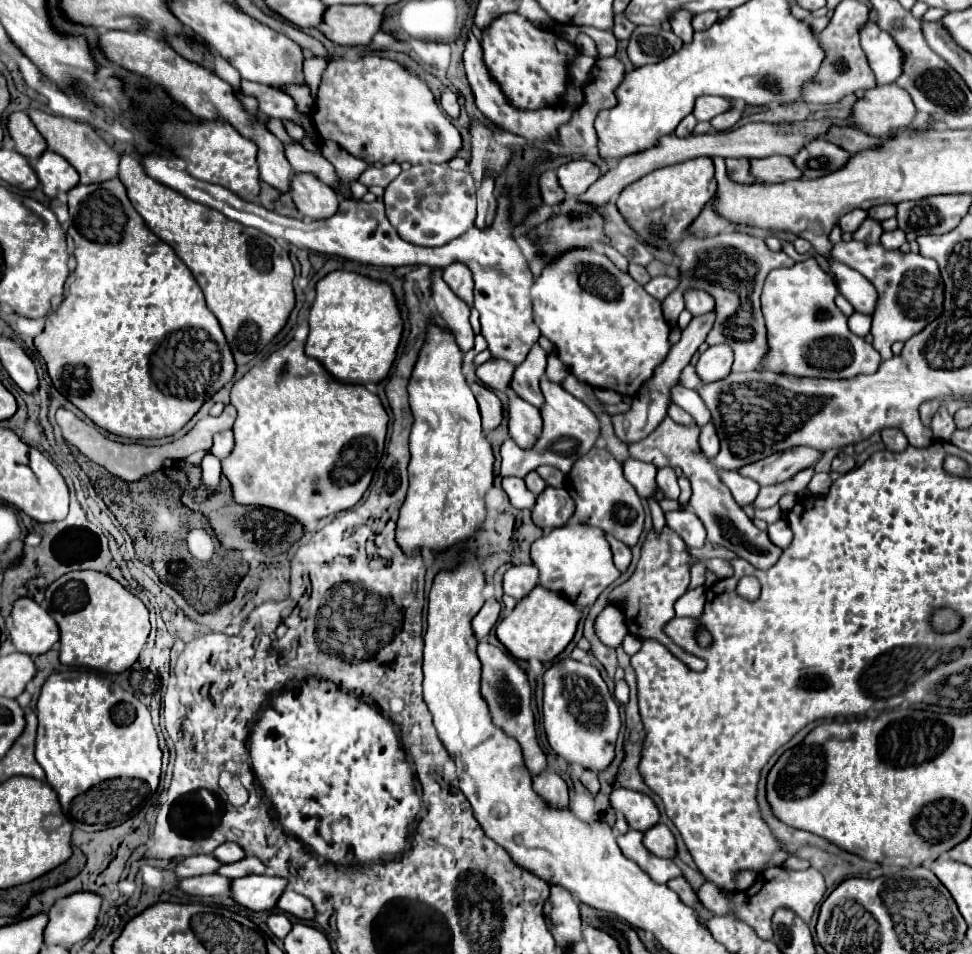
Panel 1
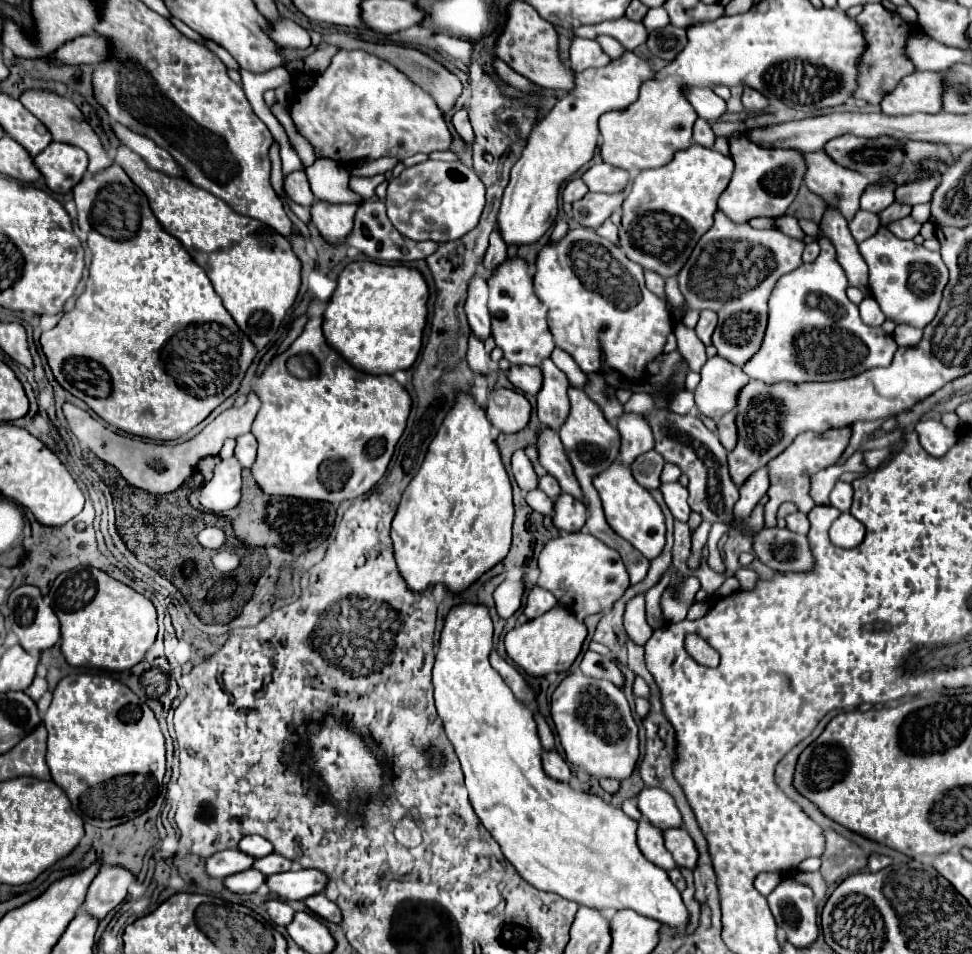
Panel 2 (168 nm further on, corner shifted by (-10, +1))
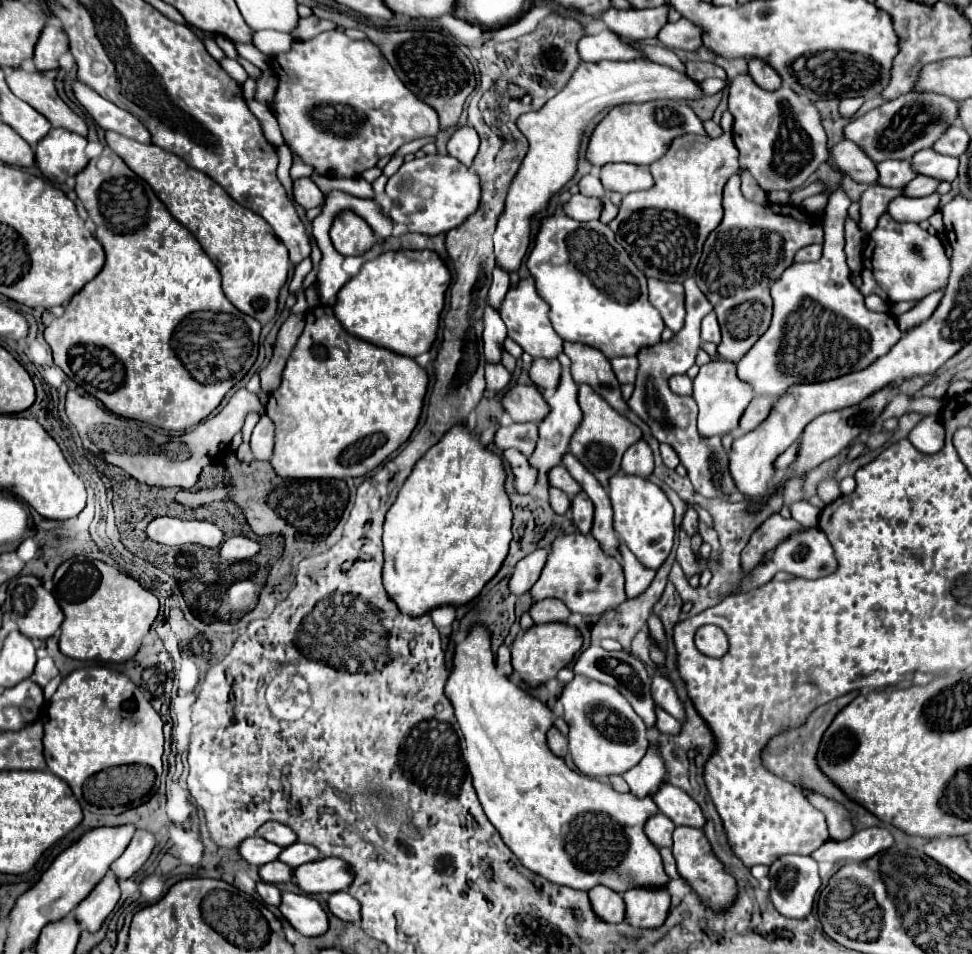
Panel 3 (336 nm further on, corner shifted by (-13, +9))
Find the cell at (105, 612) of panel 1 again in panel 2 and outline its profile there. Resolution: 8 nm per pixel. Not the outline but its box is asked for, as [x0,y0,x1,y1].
[52,567,156,673]

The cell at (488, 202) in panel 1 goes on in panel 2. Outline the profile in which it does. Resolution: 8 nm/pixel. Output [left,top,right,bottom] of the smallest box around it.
[484,227,508,277]

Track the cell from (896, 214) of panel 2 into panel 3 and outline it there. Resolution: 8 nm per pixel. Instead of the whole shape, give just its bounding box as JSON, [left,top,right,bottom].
[905,175,941,197]

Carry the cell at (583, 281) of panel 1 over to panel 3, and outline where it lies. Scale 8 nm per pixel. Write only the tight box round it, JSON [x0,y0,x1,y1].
[527,215,665,359]

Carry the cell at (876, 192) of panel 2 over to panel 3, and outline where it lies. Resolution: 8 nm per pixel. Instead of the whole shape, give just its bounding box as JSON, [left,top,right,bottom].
[877,161,919,187]

